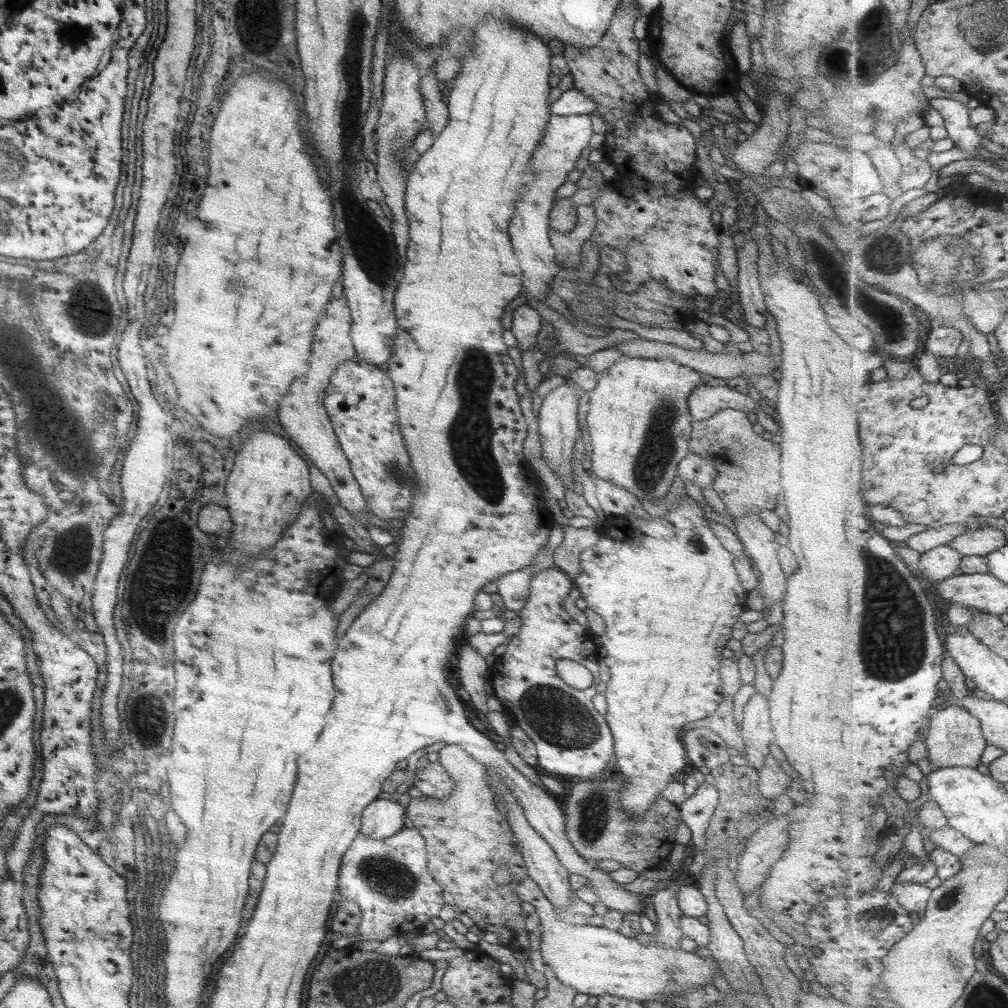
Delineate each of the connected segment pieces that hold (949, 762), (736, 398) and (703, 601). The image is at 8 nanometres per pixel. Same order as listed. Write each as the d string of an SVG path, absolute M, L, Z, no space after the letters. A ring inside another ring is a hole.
M954 698L938 707L932 715L929 734L924 743L928 749L927 758L924 761L925 766L931 770L959 766L977 768L981 764L985 748L989 746L982 730L981 721L963 708L960 703L957 703Z
M697 384L687 398L687 411L691 423L709 418L725 408L748 414L757 410L757 404L745 394L740 394L725 385Z
M691 497L682 498L681 504L667 510L665 516L647 519L637 518L634 514L609 515L601 521L601 528L596 528L599 538L593 547L587 548L580 553L580 573L572 579L574 588L579 590L581 598L603 622L604 631L599 635L598 646L603 648L605 656L601 659L609 668L609 679L605 683L604 690L607 712L605 722L613 736L613 750L615 750L615 768L623 776L623 789L621 794L621 807L633 815L633 819L643 819L643 815L651 809L653 801L662 793L663 787L674 781L682 779L683 768L687 764L683 744L679 740L681 729L686 729L688 722L695 722L707 718L722 699L720 693L720 676L718 673L719 663L722 659L721 649L726 646L727 640L731 639L731 626L738 621L741 612L746 611L746 590L738 583L738 576L733 566L733 557L725 550L715 535L707 526L707 519L703 515L701 507Z

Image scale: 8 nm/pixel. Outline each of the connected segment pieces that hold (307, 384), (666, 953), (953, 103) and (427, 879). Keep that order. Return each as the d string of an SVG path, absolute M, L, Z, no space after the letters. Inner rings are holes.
M343 295L337 299L334 299L331 296L328 302L326 302L323 316L319 319L319 322L316 323L315 328L313 329L308 369L301 376L298 376L291 381L287 392L283 395L283 398L281 398L281 401L277 405L276 420L278 420L278 423L281 425L282 430L285 431L285 434L289 436L290 442L293 442L293 444L307 456L307 460L311 462L311 466L318 468L323 473L323 476L329 481L341 508L344 508L348 513L366 512L366 514L370 514L370 512L366 510L365 499L361 494L357 481L353 478L348 460L340 449L332 429L332 424L325 412L324 403L322 402L324 390L329 384L329 377L335 372L337 366L356 355L352 342L350 341L350 324L350 312Z
M523 878L515 886L520 902L534 906L539 917L540 955L554 977L579 994L609 995L630 1001L663 1001L668 994L701 985L713 985L711 976L720 972L712 958L702 959L694 952L680 948L658 946L651 940L647 945L633 937L625 937L618 930L607 930L591 925L568 925L558 921L552 904L543 896L531 878Z
M936 97L930 103L944 116L945 127L948 136L956 142L956 147L947 152L934 152L930 150L926 161L930 165L931 174L922 189L926 193L936 191L938 170L955 162L970 158L971 154L977 153L977 146L981 144L981 136L971 124L969 106L959 102L959 100L944 97Z
M403 827L393 836L384 839L367 838L358 832L342 854L337 877L337 895L345 900L351 900L360 910L359 941L356 945L361 941L380 942L387 940L389 936L399 936L422 928L429 922L429 918L437 917L441 913L441 908L444 906L441 894L442 891L426 869L423 837L413 827Z

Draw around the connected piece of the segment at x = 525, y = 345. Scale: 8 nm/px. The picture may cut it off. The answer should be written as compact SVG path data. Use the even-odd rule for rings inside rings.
M523 305L514 309L511 314L510 334L518 343L518 349L531 350L536 340L536 335L542 323L538 312Z

